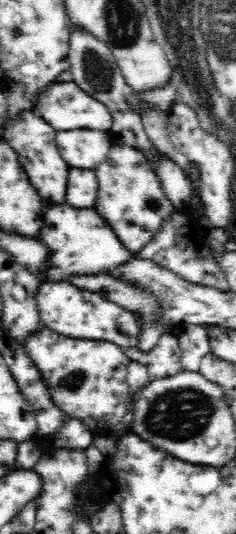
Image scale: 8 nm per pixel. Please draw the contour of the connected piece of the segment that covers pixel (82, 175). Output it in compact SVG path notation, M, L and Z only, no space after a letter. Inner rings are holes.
M71 169L67 175L65 203L75 208L89 209L97 199L97 178L92 169Z

